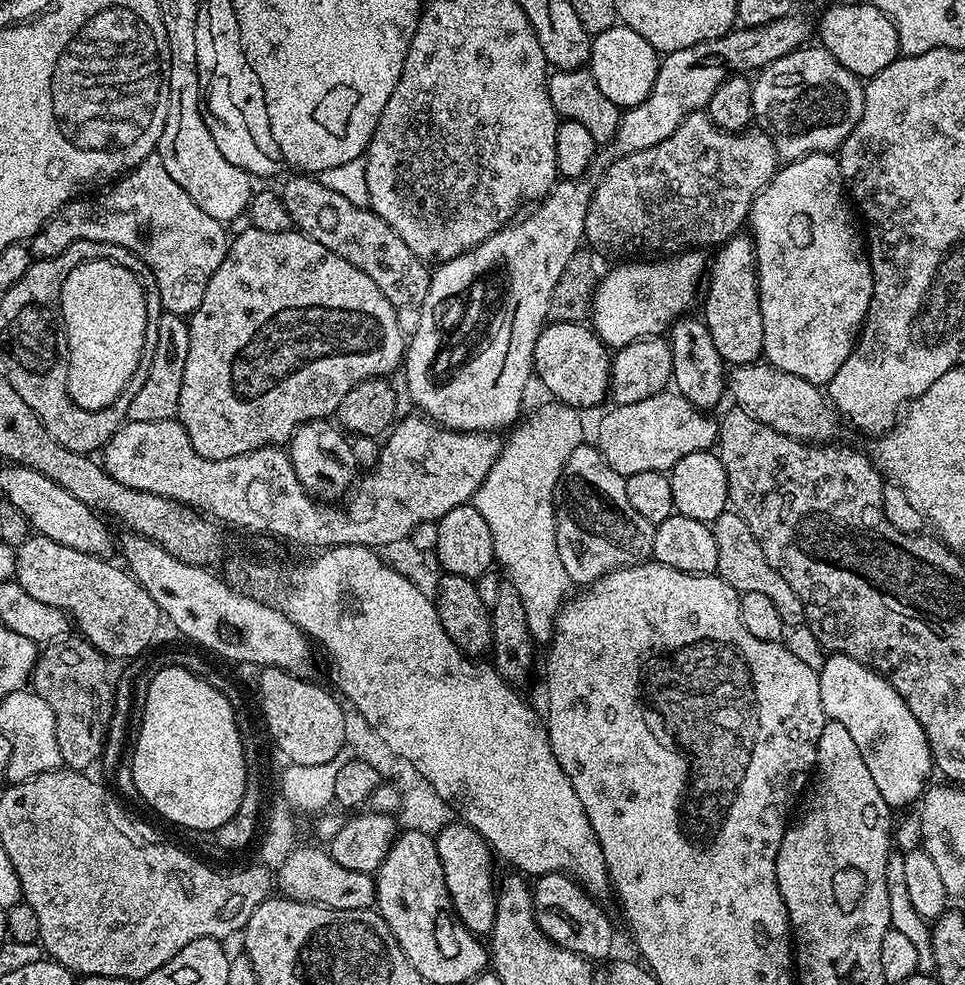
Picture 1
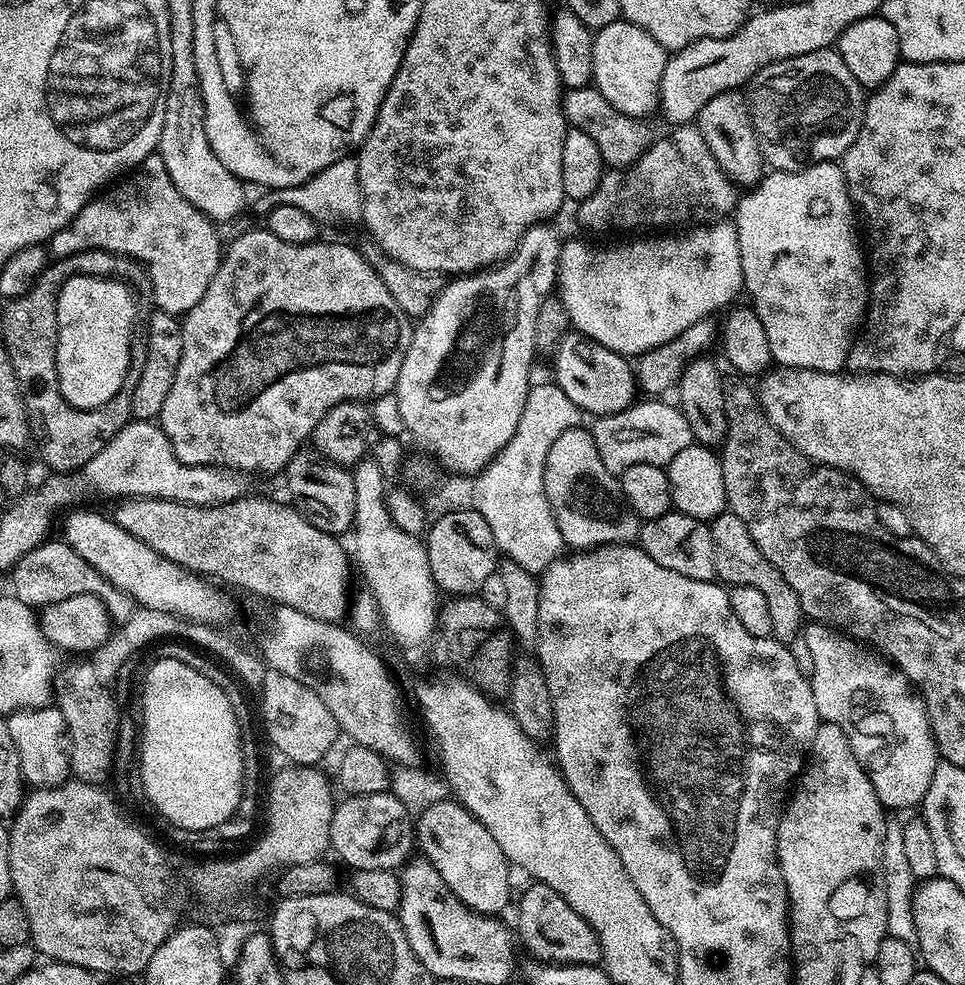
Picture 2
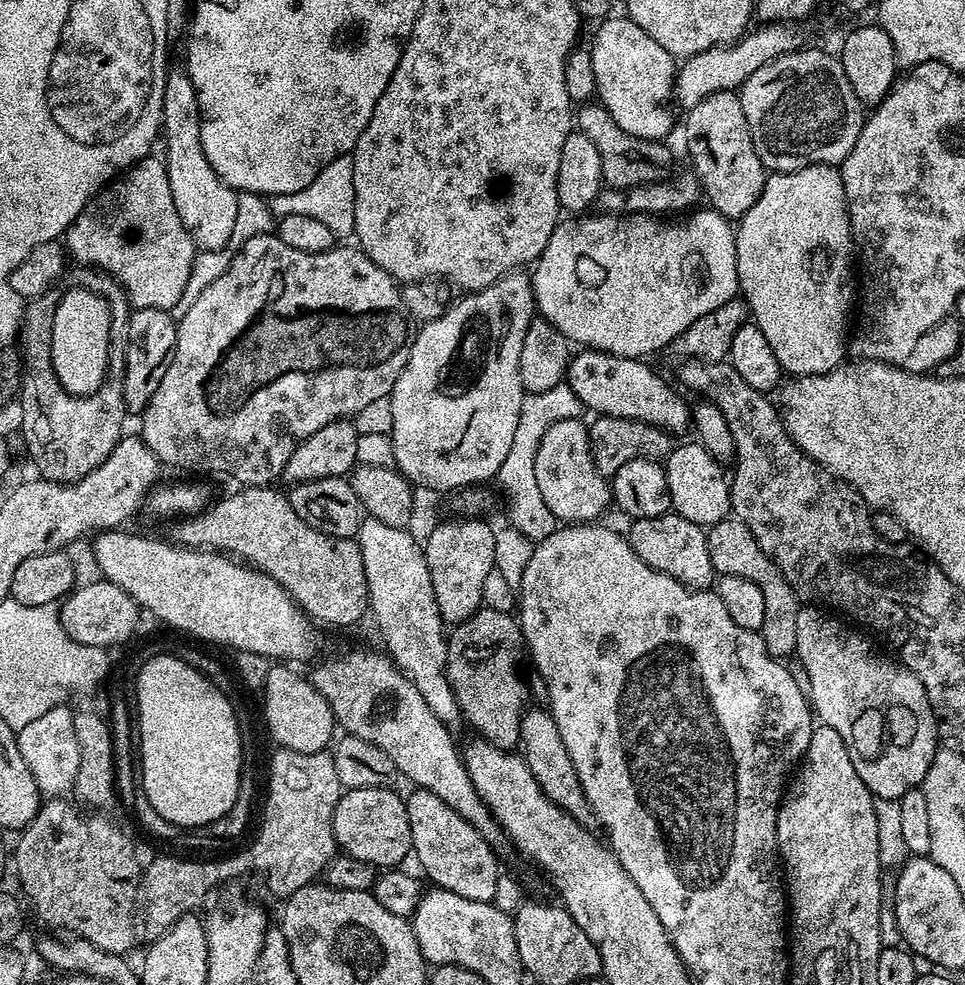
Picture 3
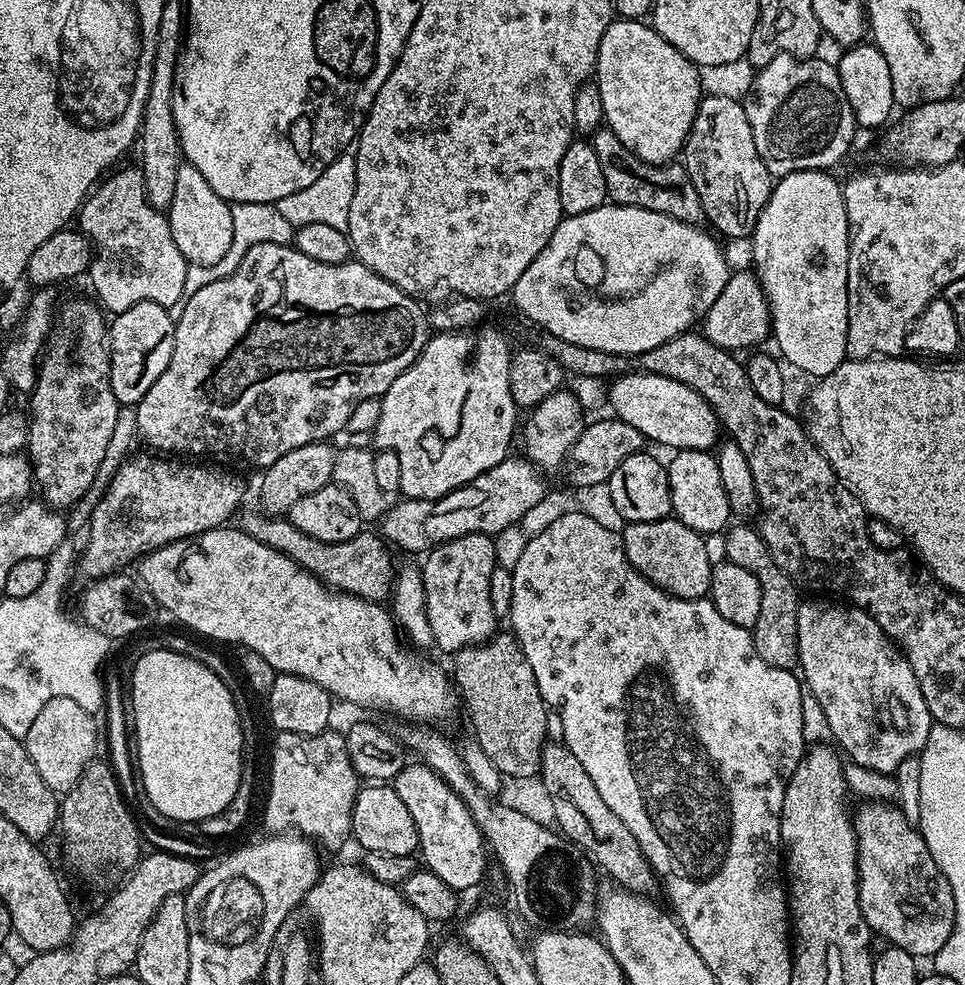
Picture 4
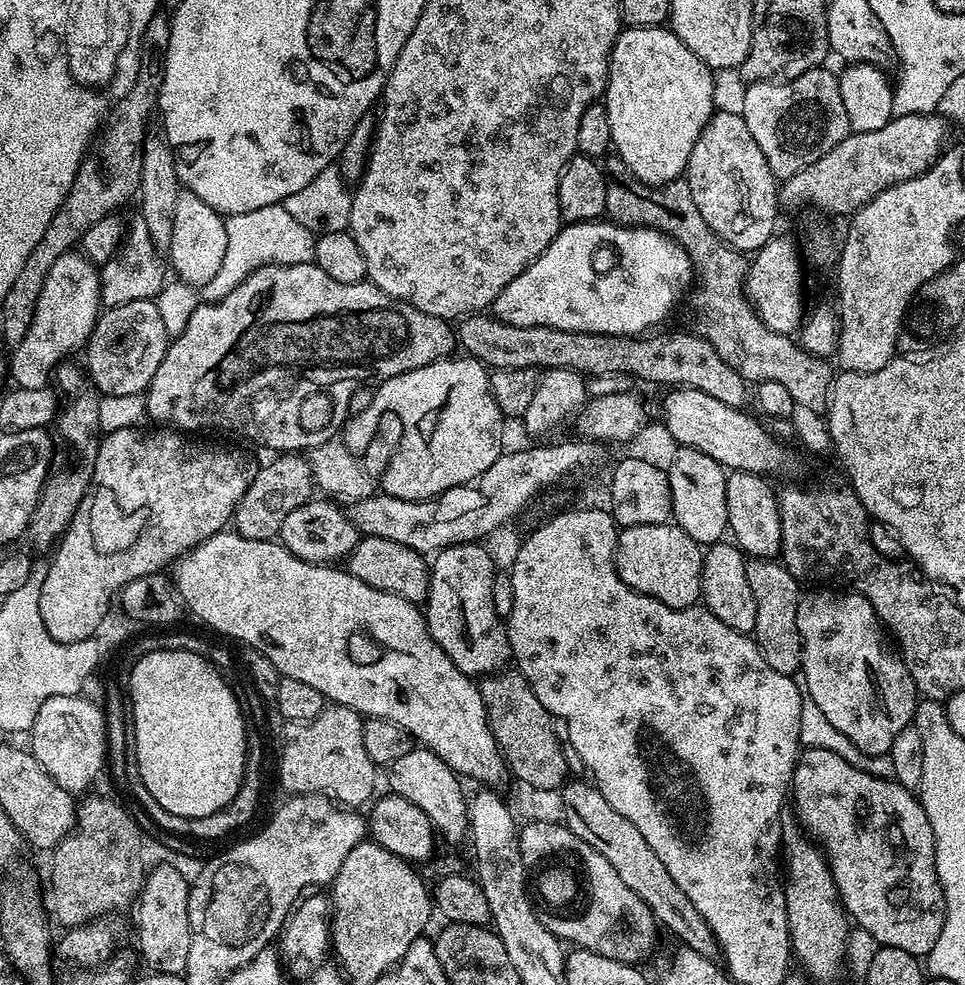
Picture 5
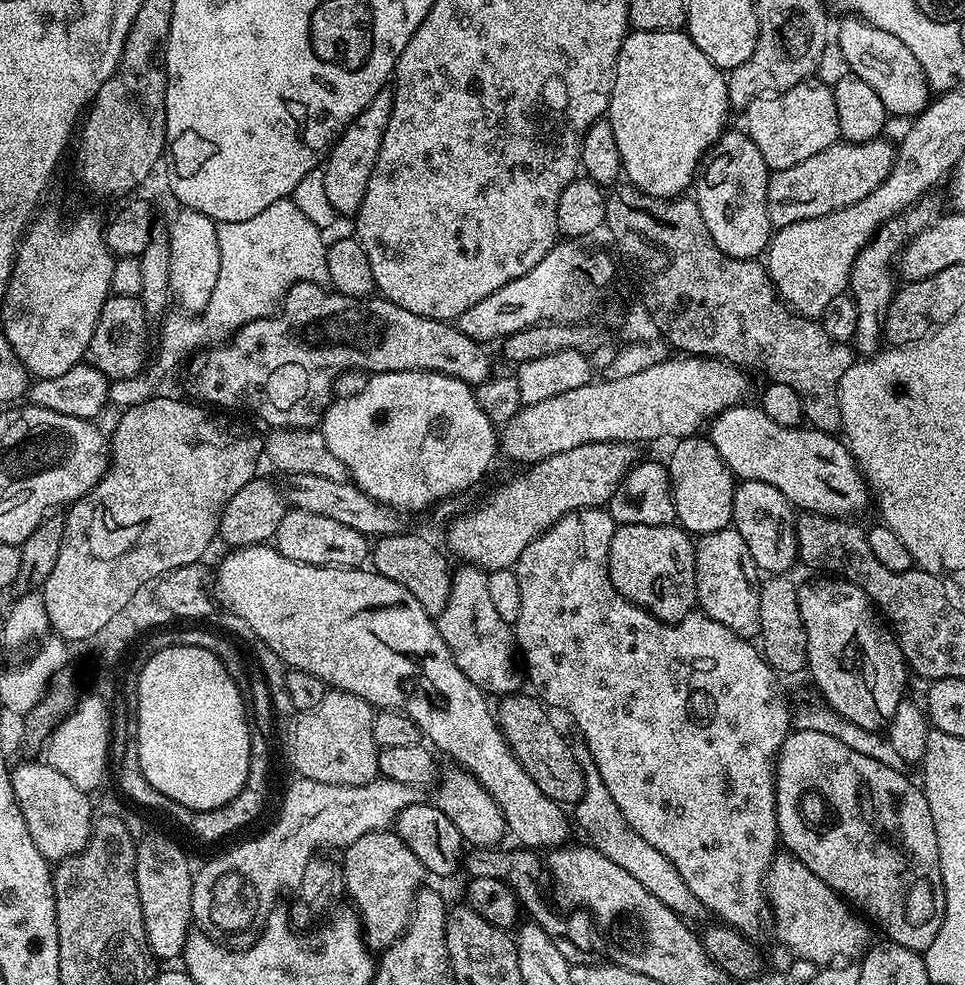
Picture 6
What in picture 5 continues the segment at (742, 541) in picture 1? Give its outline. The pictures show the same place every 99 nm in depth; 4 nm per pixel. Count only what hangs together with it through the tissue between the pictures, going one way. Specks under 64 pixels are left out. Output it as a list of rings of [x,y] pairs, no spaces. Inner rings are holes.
[[[749,559],[746,563],[746,582],[750,582],[750,594],[754,594],[756,599],[756,630],[754,639],[756,645],[760,647],[760,653],[770,662],[778,674],[786,674],[795,677],[801,671],[804,663],[804,651],[800,645],[800,635],[798,634],[798,602],[802,595],[801,581],[795,580],[784,567],[779,559]]]

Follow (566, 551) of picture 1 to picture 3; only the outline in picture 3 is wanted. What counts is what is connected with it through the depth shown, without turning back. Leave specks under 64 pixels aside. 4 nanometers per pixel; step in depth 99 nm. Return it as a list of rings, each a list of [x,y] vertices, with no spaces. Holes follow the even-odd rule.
[[[583,419],[556,420],[538,442],[538,458],[534,458],[534,478],[542,493],[542,502],[564,524],[590,524],[601,519],[608,504],[613,503],[609,481],[600,475],[592,457],[592,437]]]

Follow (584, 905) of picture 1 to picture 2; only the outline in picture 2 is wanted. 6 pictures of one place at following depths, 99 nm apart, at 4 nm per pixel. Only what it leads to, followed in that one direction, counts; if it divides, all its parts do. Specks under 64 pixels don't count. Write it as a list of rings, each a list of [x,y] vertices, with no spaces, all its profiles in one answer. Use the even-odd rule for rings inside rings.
[[[539,882],[529,883],[529,888],[520,896],[520,909],[516,912],[518,940],[528,947],[532,956],[552,966],[565,964],[601,963],[600,943],[594,930],[550,886]],[[520,931],[520,936],[519,932]]]

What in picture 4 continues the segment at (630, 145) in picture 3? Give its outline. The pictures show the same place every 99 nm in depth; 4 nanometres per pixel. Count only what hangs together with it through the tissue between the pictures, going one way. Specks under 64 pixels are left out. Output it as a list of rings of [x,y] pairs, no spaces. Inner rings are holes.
[[[601,126],[591,133],[590,143],[594,154],[598,154],[598,163],[606,178],[606,190],[611,203],[654,210],[687,224],[699,225],[705,219],[698,190],[694,190],[694,182],[690,182],[690,174],[684,169],[683,163],[648,164],[639,160],[634,153],[626,150],[626,146],[622,146],[622,142],[618,142],[607,126]]]

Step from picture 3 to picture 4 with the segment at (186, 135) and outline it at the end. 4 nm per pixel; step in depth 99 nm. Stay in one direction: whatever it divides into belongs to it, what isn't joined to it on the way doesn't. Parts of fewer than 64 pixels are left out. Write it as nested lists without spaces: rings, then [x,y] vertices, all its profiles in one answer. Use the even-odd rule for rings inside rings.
[[[187,162],[181,163],[178,178],[174,181],[174,198],[172,205],[166,210],[170,234],[174,234],[174,242],[178,242],[178,250],[192,266],[211,266],[226,258],[226,250],[230,250],[230,242],[234,242],[234,218],[232,205],[224,200],[202,178],[198,169]]]

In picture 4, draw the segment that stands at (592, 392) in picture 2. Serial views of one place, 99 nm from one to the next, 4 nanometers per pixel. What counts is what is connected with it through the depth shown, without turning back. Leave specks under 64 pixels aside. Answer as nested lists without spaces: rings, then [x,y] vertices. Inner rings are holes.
[[[633,370],[613,379],[608,388],[608,400],[612,403],[615,419],[634,426],[644,435],[645,441],[665,444],[671,450],[689,448],[707,452],[717,447],[722,436],[722,425],[716,411],[690,386],[674,382],[674,378],[662,378],[662,374],[650,374]]]

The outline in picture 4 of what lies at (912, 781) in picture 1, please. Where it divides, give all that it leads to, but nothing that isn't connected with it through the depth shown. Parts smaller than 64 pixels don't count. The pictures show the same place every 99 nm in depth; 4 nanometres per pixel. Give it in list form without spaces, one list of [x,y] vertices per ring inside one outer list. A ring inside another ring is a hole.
[[[808,598],[801,603],[800,609],[798,610],[798,650],[800,651],[798,668],[802,673],[803,683],[808,684],[810,690],[813,691],[814,698],[816,698],[818,704],[822,706],[822,711],[826,714],[826,719],[829,722],[831,739],[839,745],[843,755],[858,766],[865,767],[866,770],[894,774],[898,770],[898,766],[902,766],[902,762],[906,762],[906,758],[920,753],[926,746],[926,738],[930,738],[930,730],[932,729],[934,721],[930,710],[926,706],[926,698],[918,686],[918,678],[914,678],[914,670],[910,666],[908,657],[904,655],[903,651],[901,651],[897,645],[889,640],[888,635],[882,630],[882,626],[878,626],[878,622],[874,622],[874,618],[870,618],[870,614],[862,611],[861,608],[849,606],[844,602],[831,604],[828,600],[831,599]]]

